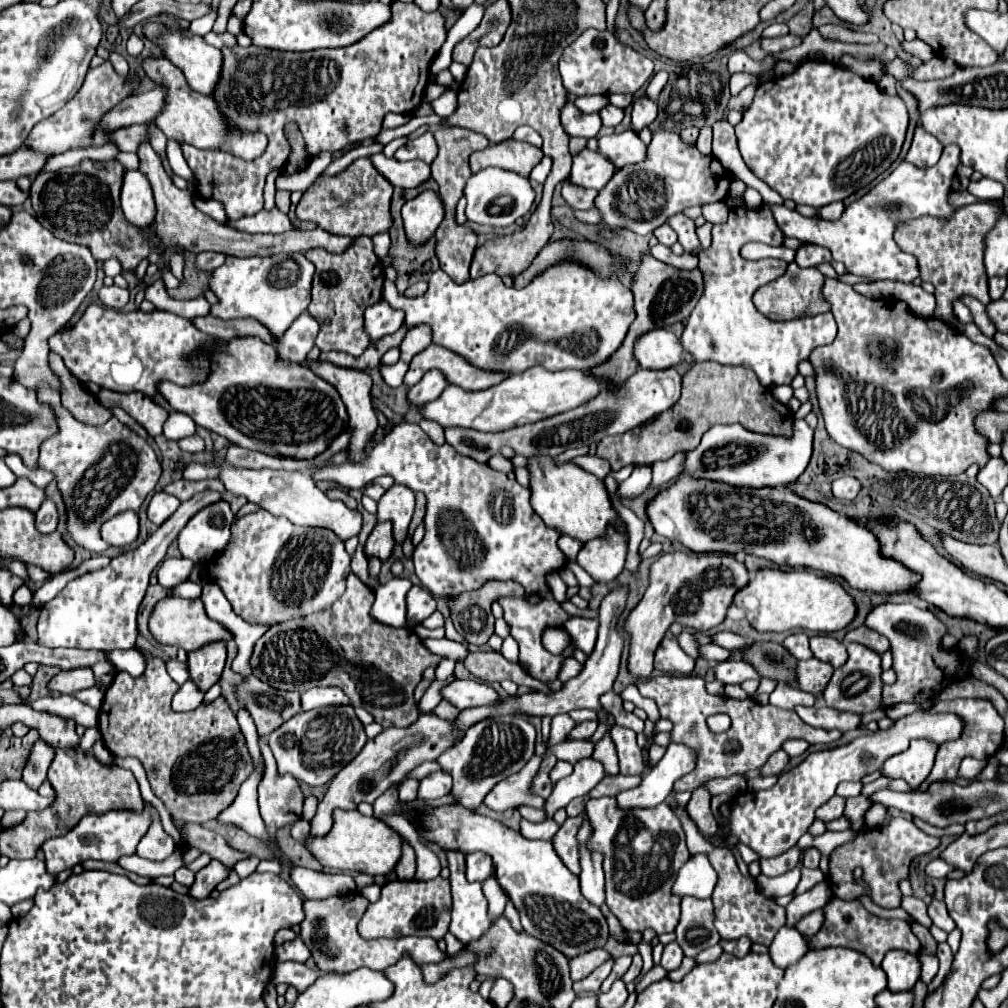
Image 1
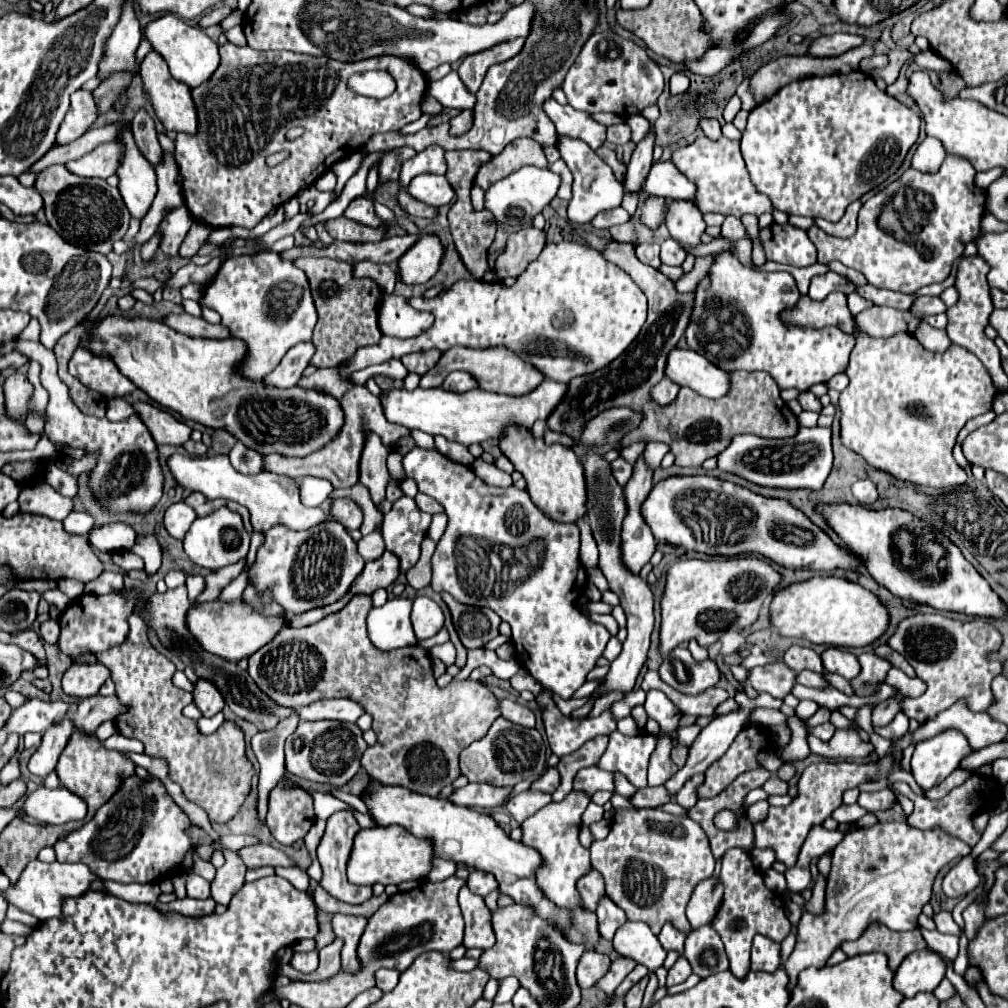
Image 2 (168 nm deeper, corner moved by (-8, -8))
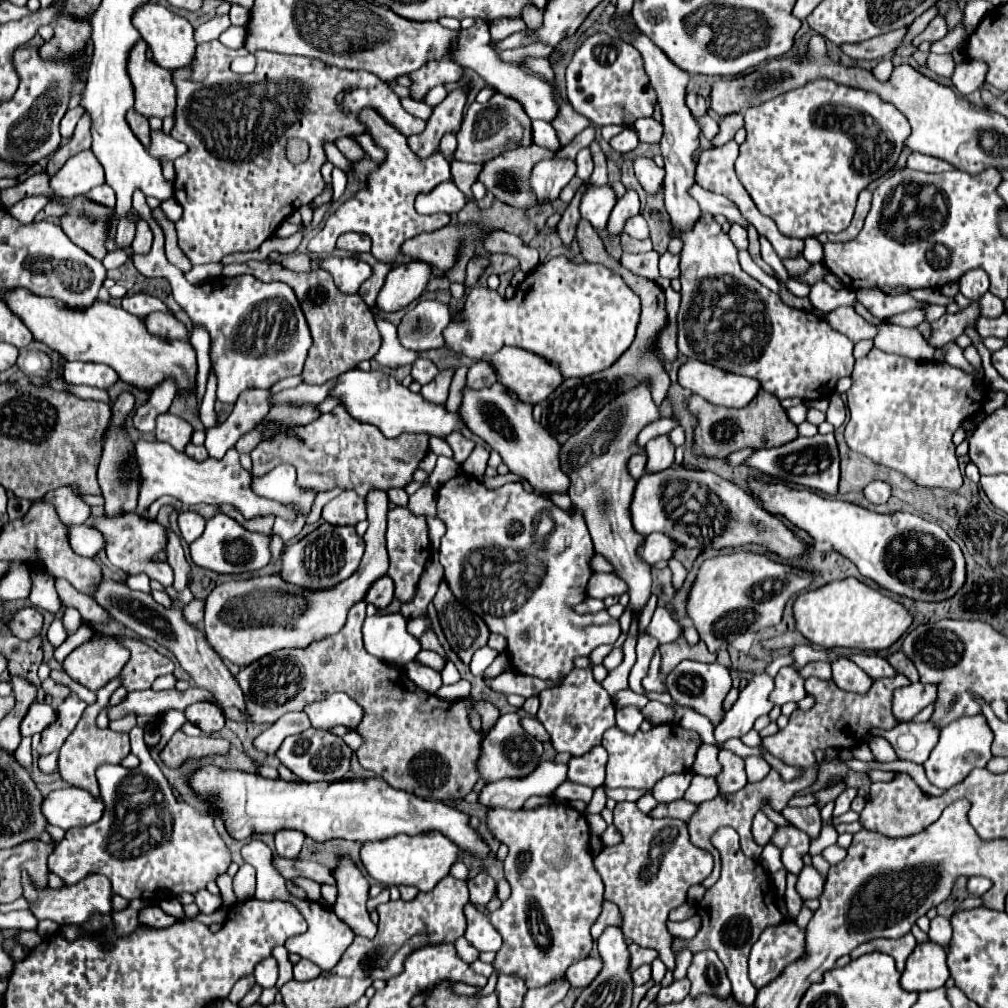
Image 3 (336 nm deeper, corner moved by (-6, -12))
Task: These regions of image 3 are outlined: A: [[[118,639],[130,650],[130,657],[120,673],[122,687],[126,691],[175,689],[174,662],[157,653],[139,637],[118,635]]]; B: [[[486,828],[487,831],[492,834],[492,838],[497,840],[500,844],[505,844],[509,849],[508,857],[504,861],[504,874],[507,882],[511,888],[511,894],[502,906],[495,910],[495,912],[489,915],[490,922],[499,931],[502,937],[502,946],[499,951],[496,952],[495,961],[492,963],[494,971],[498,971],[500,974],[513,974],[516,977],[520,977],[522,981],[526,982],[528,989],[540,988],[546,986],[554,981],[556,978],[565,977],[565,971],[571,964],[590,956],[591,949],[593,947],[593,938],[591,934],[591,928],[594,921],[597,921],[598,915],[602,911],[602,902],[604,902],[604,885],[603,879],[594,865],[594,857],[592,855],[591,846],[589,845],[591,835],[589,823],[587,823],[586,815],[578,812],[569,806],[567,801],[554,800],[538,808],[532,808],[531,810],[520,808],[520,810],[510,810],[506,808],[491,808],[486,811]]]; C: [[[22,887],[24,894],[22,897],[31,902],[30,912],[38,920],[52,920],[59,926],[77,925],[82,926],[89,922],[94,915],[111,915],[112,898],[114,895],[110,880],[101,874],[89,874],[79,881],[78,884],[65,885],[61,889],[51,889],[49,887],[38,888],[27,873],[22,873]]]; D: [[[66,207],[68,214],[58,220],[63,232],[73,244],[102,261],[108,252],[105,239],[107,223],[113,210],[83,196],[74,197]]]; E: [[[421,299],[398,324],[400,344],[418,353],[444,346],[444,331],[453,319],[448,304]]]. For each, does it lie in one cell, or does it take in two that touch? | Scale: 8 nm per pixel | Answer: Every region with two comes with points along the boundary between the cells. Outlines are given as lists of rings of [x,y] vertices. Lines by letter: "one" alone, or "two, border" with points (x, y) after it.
A: two, border (172, 673), (158, 676), (152, 682), (152, 688)
B: one
C: one
D: one
E: one

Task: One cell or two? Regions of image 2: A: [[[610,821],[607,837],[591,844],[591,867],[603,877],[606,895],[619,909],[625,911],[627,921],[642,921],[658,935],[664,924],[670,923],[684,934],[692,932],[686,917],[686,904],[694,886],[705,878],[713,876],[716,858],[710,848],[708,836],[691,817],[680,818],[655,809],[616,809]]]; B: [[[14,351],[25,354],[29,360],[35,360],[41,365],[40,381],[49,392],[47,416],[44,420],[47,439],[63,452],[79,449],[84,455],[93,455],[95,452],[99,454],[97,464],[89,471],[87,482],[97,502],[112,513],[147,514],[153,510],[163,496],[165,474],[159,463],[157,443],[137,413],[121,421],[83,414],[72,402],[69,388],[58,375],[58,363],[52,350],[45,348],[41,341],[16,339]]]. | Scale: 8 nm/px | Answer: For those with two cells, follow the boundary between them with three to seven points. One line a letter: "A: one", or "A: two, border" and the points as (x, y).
A: one
B: one

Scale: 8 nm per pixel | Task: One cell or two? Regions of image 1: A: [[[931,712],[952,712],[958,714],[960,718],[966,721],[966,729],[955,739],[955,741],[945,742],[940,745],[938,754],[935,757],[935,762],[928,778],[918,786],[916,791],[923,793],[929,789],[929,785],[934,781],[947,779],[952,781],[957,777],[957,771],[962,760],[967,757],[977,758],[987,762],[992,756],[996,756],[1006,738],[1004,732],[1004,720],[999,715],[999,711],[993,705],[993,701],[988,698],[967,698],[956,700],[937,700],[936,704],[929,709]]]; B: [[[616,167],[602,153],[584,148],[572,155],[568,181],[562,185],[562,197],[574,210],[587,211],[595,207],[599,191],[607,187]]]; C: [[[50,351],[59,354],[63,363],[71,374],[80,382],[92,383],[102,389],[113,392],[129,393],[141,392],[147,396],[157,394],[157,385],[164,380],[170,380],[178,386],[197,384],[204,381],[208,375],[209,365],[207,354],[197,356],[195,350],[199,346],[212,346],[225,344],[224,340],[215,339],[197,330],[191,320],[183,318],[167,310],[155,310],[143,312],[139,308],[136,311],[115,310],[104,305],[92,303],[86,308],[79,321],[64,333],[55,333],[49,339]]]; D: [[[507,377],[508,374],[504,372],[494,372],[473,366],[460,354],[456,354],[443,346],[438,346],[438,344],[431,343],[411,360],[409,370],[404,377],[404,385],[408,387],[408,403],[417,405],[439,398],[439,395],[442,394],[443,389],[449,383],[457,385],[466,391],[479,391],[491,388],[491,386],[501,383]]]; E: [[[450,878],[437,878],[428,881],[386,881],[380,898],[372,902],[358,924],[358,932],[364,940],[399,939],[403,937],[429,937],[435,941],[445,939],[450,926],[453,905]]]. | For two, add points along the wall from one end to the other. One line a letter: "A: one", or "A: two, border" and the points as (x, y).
A: one
B: two, border (568, 181), (572, 184), (584, 188), (594, 188), (598, 191)
C: one
D: two, border (450, 382), (439, 369), (432, 368), (413, 385), (408, 387)
E: one

